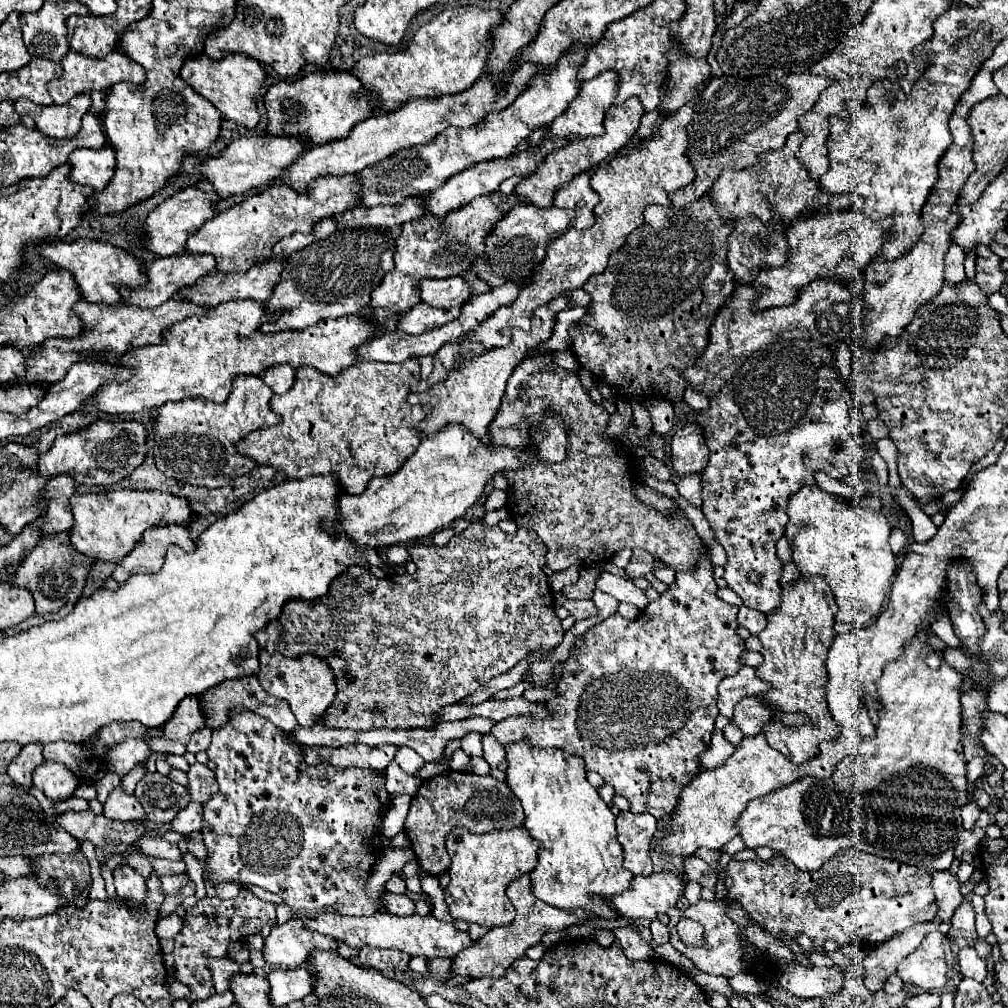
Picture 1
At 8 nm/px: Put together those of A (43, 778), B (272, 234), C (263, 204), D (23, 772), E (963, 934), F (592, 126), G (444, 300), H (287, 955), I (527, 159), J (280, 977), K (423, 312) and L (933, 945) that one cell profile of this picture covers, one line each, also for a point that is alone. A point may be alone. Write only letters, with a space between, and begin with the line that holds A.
A
B C
D
E
F
G
H
I
J
K
L

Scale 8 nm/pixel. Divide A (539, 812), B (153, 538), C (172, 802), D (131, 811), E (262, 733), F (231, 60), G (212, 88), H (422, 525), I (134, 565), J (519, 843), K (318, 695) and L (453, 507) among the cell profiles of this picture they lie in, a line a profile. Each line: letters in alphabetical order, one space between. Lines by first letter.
A
B I
C
D
E
F G
H L
J
K

